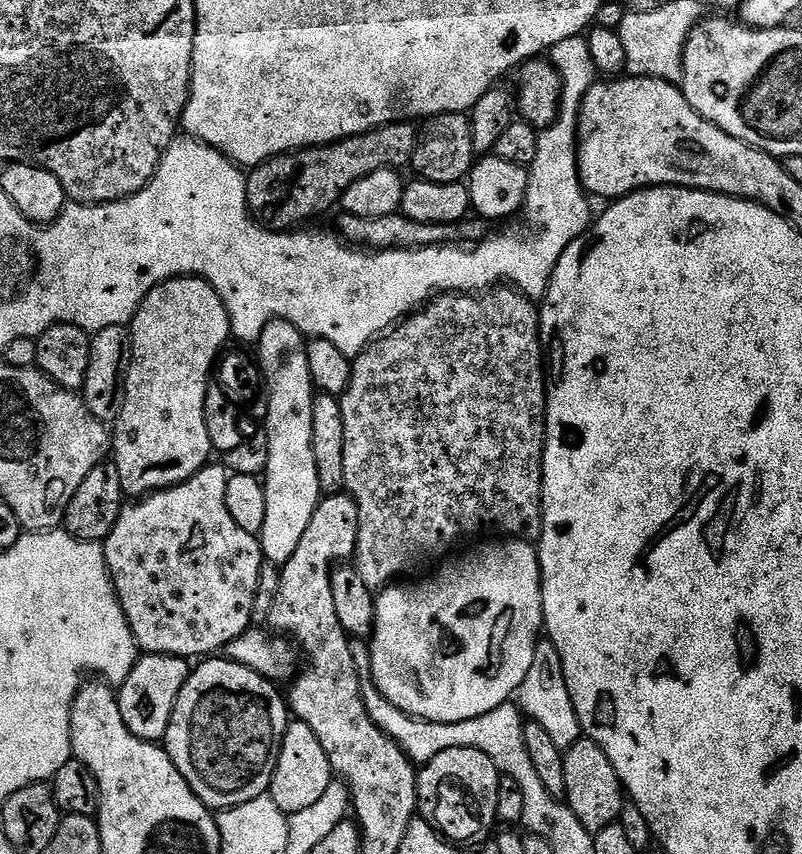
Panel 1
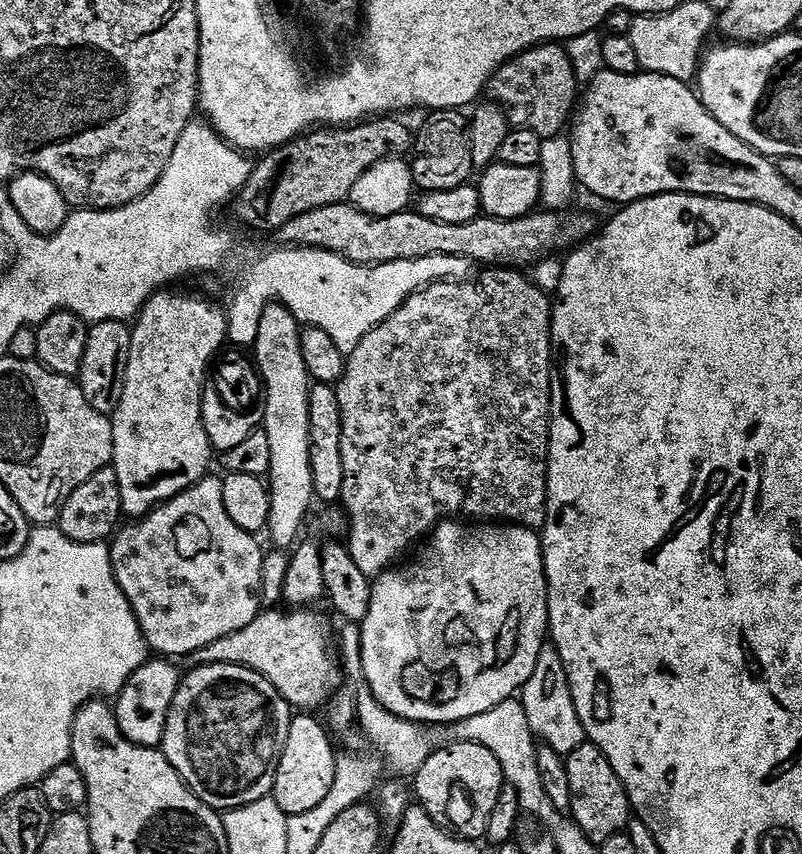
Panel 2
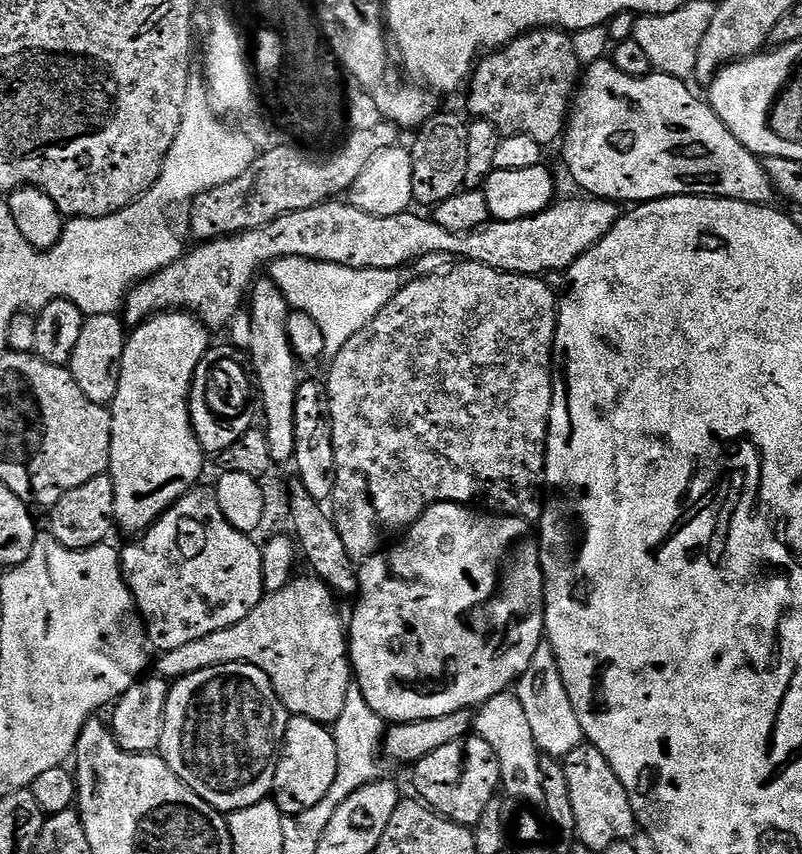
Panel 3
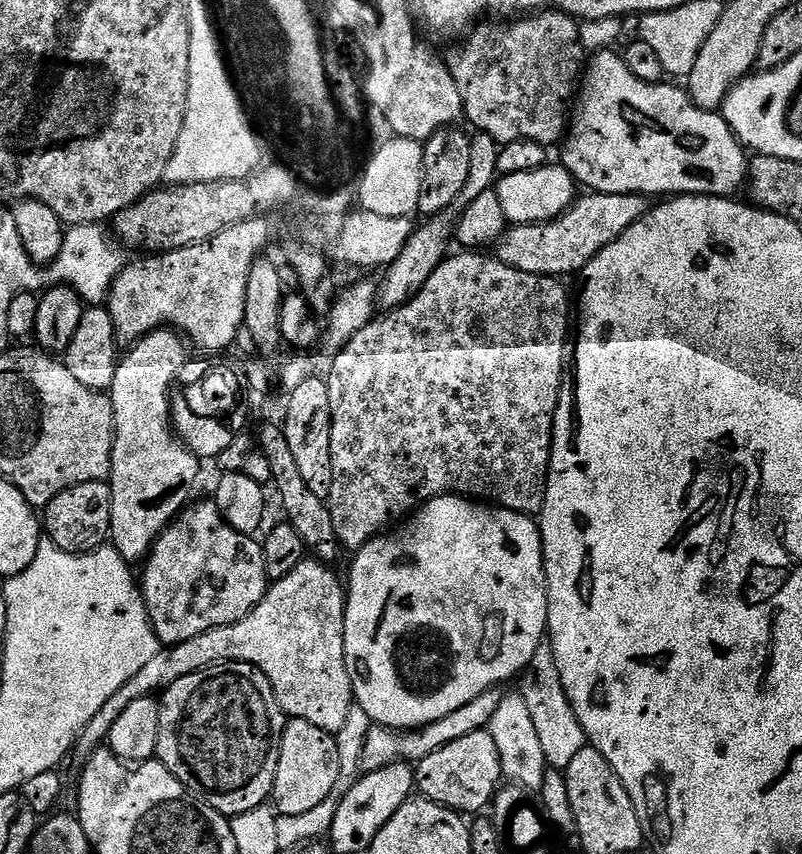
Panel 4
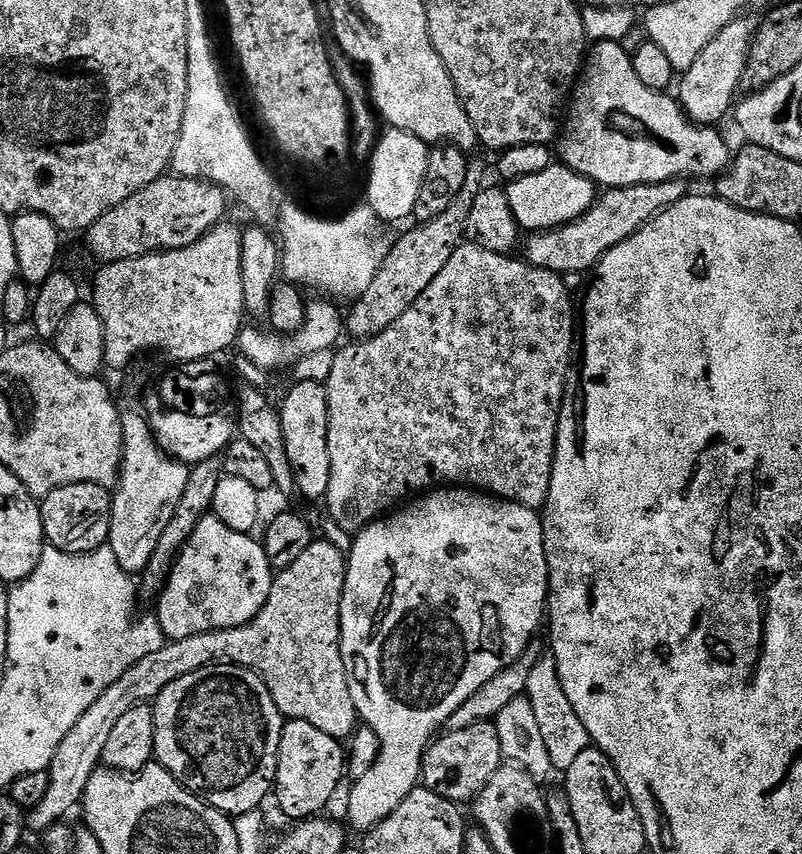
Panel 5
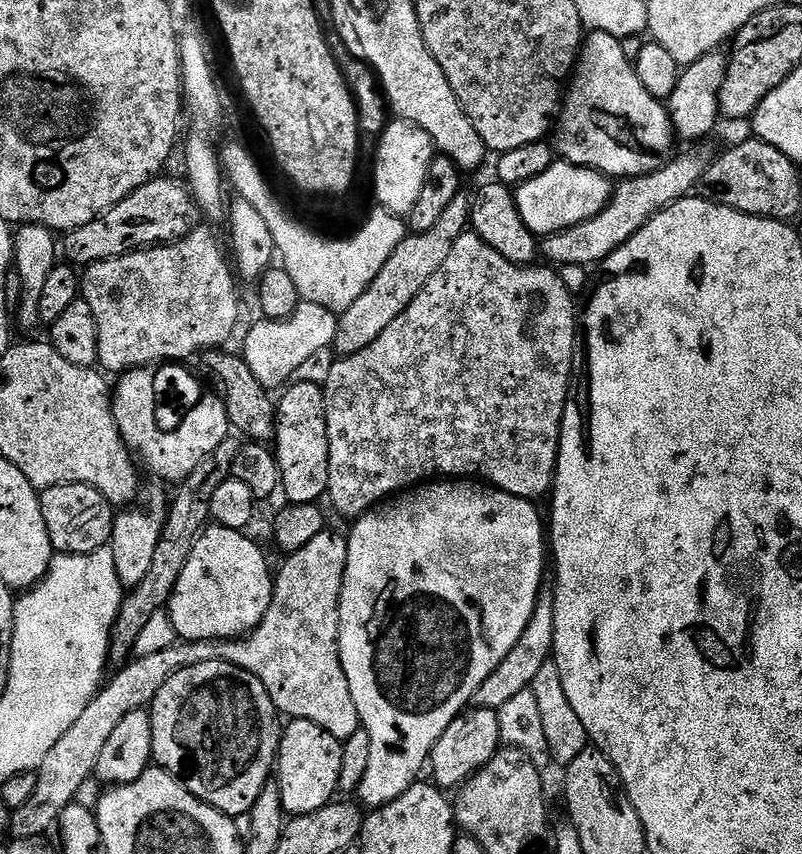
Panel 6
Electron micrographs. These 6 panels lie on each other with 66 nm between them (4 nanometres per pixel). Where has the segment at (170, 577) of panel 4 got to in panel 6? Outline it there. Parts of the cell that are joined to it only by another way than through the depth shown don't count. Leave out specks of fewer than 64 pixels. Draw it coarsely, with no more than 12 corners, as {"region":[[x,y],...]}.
{"region":[[205,527],[166,609],[177,637],[247,637],[273,569],[238,528]]}

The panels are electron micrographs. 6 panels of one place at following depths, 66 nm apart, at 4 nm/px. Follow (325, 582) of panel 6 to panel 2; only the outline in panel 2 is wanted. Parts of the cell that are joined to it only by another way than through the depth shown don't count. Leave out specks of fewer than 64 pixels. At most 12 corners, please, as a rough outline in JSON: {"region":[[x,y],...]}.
{"region":[[316,610],[261,611],[190,657],[265,676],[293,709],[342,684]]}

